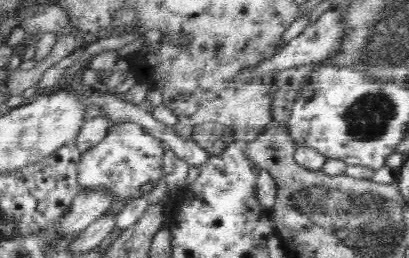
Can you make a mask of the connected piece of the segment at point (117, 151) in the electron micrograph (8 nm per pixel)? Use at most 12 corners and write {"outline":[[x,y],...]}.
{"outline":[[115,125],[76,161],[78,194],[110,207],[166,175],[164,143]]}

